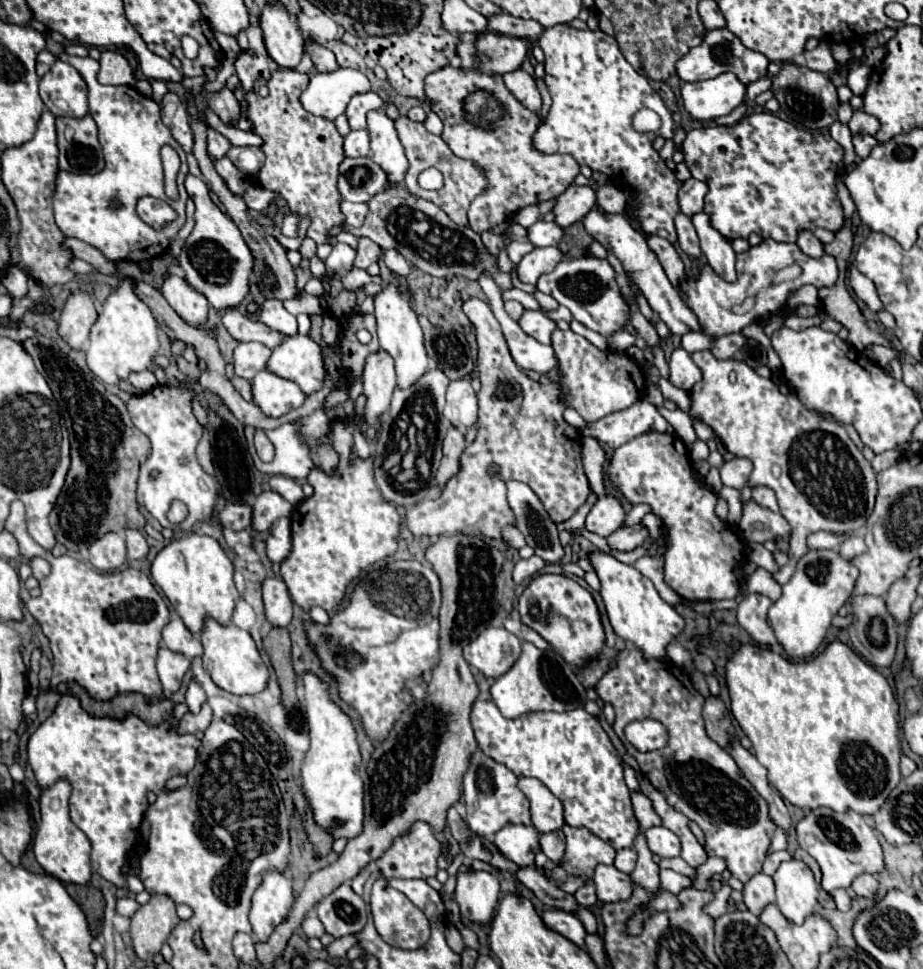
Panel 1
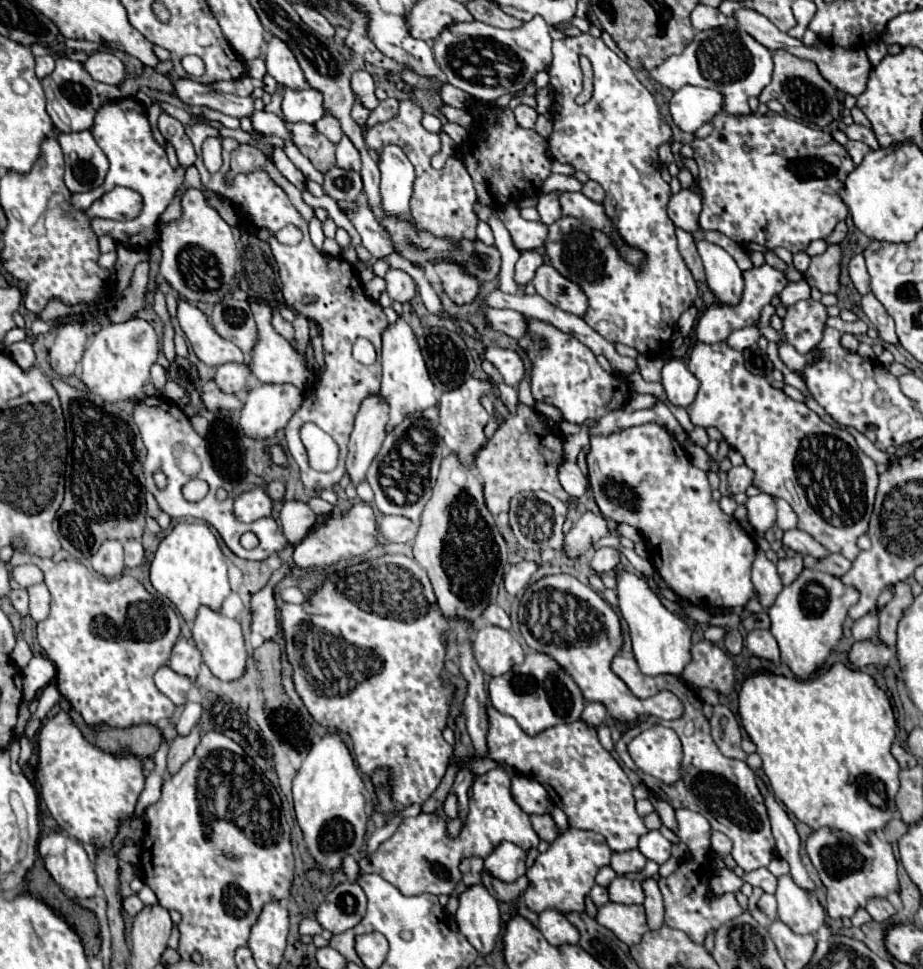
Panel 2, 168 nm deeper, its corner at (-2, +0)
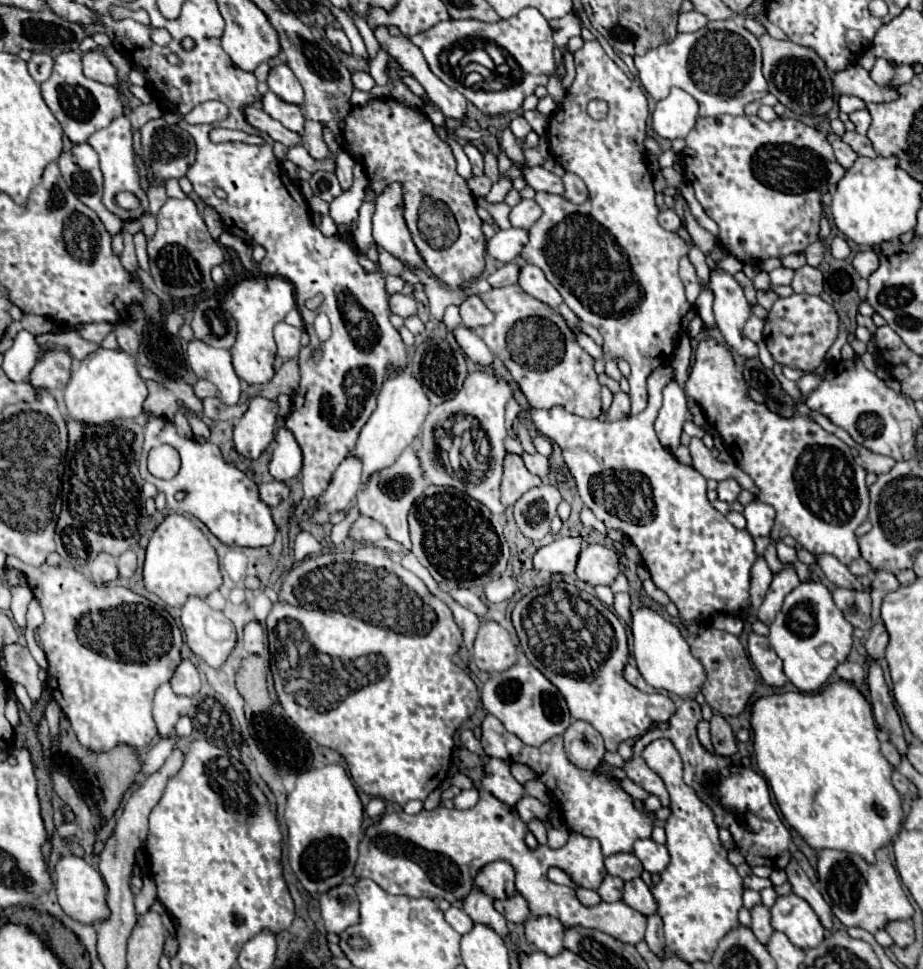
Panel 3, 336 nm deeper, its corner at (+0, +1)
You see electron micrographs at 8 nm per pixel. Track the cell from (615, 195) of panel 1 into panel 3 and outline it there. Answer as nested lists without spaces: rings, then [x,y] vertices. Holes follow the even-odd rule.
[[[566,172],[562,176],[562,182],[564,182],[564,188],[566,188],[566,198],[574,204],[584,204],[588,200],[588,188],[586,184],[582,182],[582,178],[578,178],[576,174],[570,174]]]

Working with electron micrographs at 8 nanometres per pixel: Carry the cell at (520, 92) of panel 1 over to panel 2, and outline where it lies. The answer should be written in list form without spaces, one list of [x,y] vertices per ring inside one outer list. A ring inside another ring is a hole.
[[[520,105],[520,107],[514,109],[514,115],[516,115],[518,125],[522,125],[524,129],[534,129],[534,123],[536,123],[536,117],[538,117],[536,109],[532,109],[528,105]]]

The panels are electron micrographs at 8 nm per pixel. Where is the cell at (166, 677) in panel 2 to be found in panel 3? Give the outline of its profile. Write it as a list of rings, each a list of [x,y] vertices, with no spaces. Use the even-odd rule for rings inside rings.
[[[168,682],[158,686],[156,698],[154,698],[154,720],[156,720],[158,732],[162,736],[168,736],[174,730],[176,720],[188,714],[190,706],[192,706],[192,700],[188,696],[174,694]]]

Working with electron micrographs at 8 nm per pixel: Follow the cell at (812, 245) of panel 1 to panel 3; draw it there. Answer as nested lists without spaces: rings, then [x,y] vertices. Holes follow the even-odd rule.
[[[782,266],[782,268],[776,268],[776,270],[770,272],[770,280],[772,280],[772,284],[790,284],[792,278],[794,278],[794,270],[784,268],[784,266]]]

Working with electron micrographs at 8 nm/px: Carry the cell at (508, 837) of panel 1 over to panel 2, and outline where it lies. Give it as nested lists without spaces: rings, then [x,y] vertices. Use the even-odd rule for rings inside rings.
[[[502,843],[490,857],[484,859],[484,869],[498,881],[512,883],[526,873],[526,851],[514,843]]]

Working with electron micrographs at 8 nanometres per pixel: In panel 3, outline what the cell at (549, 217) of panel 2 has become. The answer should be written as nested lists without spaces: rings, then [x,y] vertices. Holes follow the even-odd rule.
[[[520,200],[510,212],[510,222],[512,226],[532,228],[532,224],[540,220],[540,216],[542,216],[542,208],[538,206],[536,200]]]

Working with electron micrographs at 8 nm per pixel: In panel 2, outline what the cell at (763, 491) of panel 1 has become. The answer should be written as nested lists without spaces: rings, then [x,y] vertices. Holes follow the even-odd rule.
[[[766,493],[750,497],[746,503],[746,509],[748,509],[748,521],[760,535],[764,535],[776,521],[776,505],[772,497]]]

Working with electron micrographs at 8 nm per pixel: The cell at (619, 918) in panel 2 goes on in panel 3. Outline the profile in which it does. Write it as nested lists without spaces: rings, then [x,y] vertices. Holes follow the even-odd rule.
[[[478,788],[478,792],[478,804],[468,810],[448,810],[438,806],[414,816],[408,816],[406,812],[384,814],[360,840],[360,856],[354,866],[354,876],[374,880],[388,894],[404,894],[410,898],[426,896],[432,900],[444,898],[454,904],[470,892],[474,876],[484,864],[508,860],[516,870],[516,890],[526,898],[532,916],[556,916],[564,928],[596,928],[626,944],[636,944],[644,938],[644,914],[628,908],[624,902],[598,904],[590,908],[582,906],[574,888],[558,886],[546,876],[549,868],[555,866],[566,870],[578,886],[596,890],[600,880],[606,876],[604,854],[598,840],[572,832],[562,848],[554,850],[548,845],[539,845],[536,850],[530,850],[524,844],[528,826],[520,820],[520,816],[516,816],[516,808],[506,806],[484,788]]]

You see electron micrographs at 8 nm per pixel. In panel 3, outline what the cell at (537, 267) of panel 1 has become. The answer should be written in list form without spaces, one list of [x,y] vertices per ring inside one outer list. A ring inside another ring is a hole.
[[[510,262],[510,264],[504,264],[500,270],[496,270],[496,272],[488,278],[488,282],[490,282],[494,288],[502,288],[502,286],[512,286],[512,284],[516,284],[518,276],[520,276],[520,264]]]

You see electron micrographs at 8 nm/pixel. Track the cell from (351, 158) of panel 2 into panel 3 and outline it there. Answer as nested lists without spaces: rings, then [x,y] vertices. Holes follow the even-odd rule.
[[[340,150],[336,156],[334,156],[334,162],[336,162],[336,176],[342,184],[344,190],[348,190],[352,186],[352,168],[356,164],[354,156],[348,154],[346,150]]]

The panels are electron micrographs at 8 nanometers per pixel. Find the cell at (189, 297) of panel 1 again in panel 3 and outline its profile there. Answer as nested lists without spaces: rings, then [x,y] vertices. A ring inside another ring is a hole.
[[[188,340],[186,354],[198,378],[212,380],[218,386],[218,396],[226,404],[236,404],[240,398],[240,378],[232,366],[232,354],[226,348],[214,348],[202,340]]]

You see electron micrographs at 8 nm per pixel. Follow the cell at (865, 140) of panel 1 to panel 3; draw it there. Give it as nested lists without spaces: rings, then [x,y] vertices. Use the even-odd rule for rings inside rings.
[[[836,138],[836,140],[832,142],[832,148],[834,148],[834,154],[836,154],[836,160],[838,160],[842,166],[846,166],[846,168],[850,168],[850,166],[854,164],[854,160],[858,158],[858,154],[856,154],[848,144],[844,144],[840,138]]]

